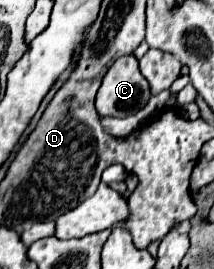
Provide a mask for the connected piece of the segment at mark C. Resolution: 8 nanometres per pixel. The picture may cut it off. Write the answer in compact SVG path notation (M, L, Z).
M124 55L104 75L96 95L96 109L102 117L128 117L142 109L150 95L150 83L140 73L138 59Z

